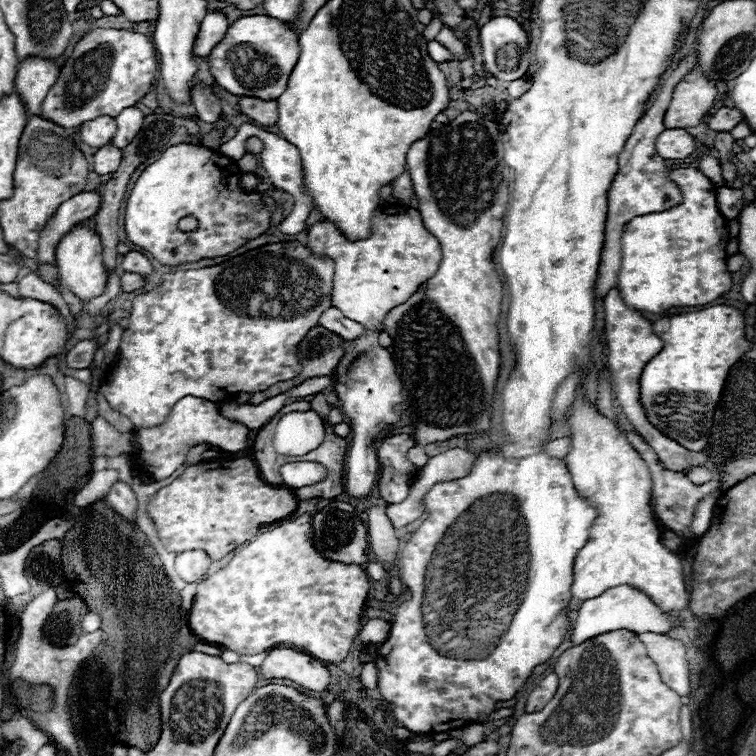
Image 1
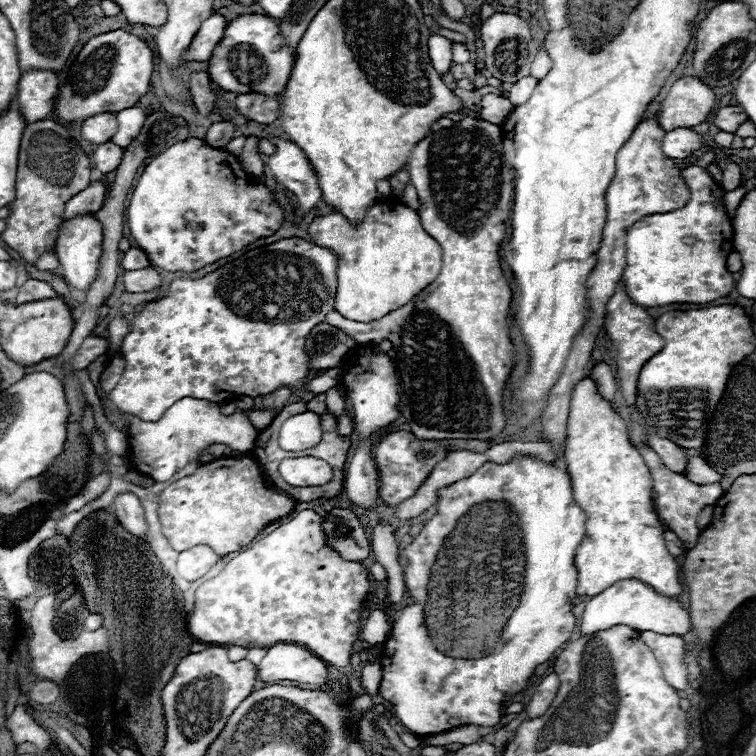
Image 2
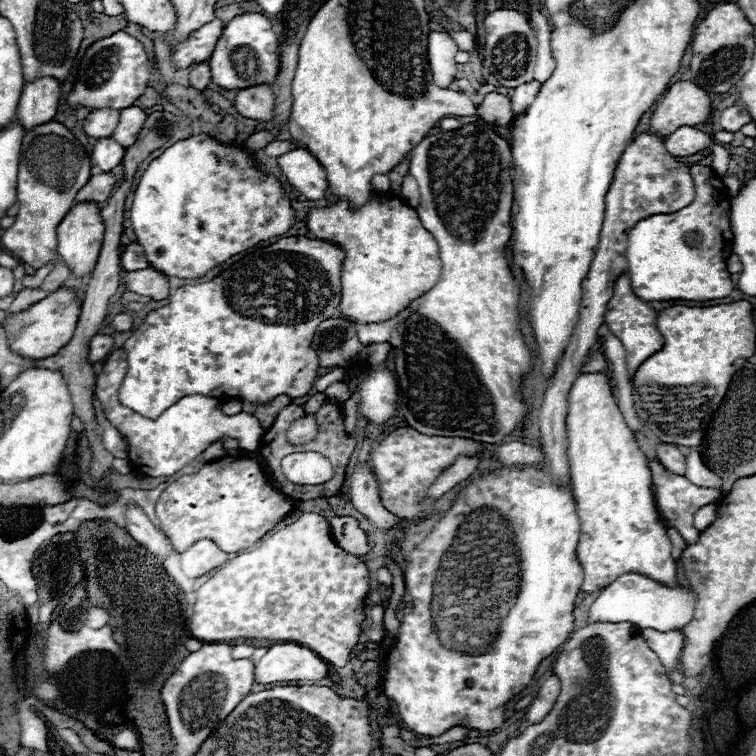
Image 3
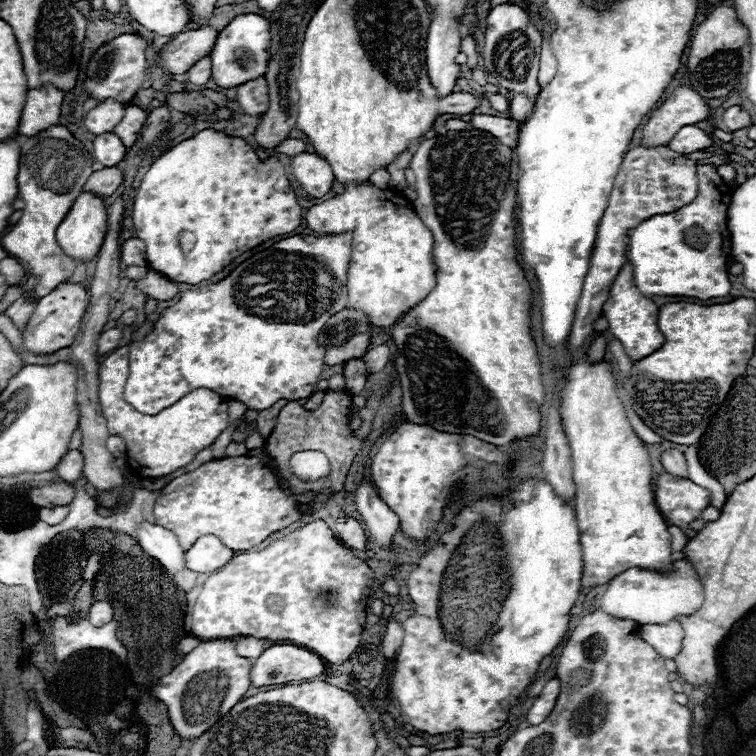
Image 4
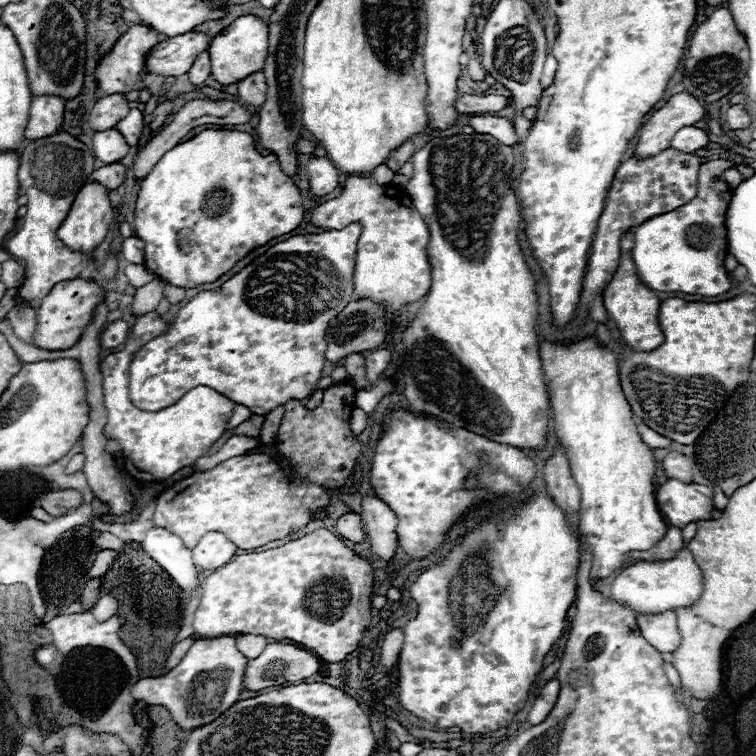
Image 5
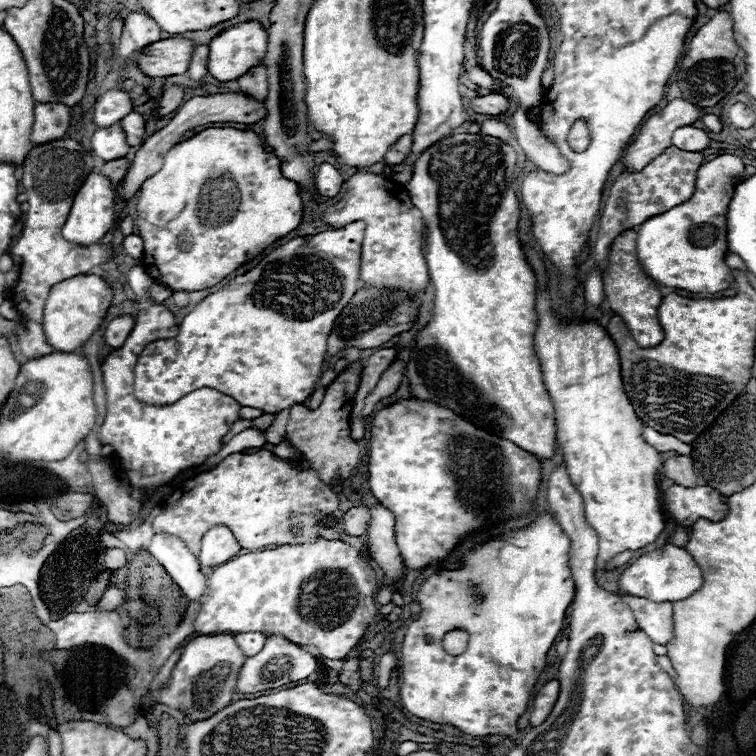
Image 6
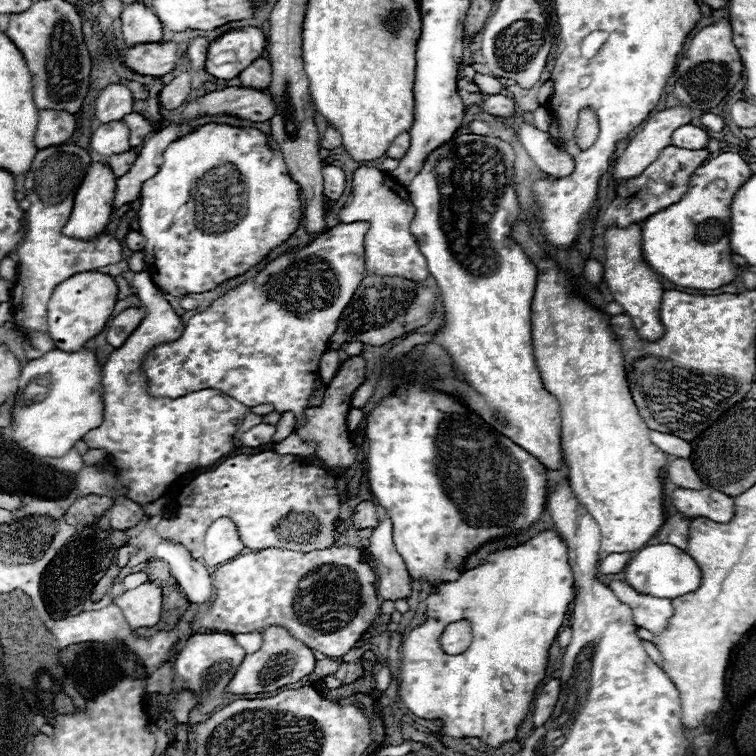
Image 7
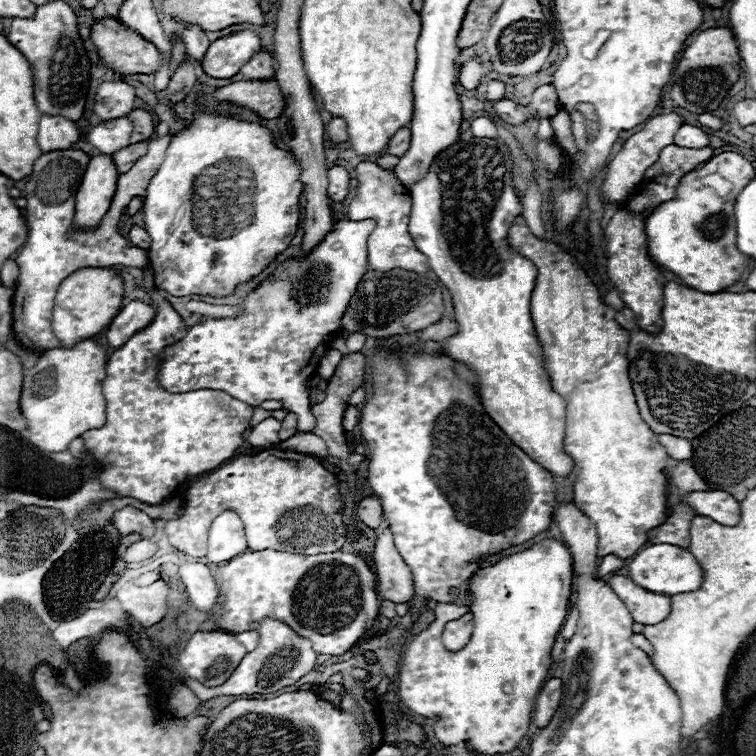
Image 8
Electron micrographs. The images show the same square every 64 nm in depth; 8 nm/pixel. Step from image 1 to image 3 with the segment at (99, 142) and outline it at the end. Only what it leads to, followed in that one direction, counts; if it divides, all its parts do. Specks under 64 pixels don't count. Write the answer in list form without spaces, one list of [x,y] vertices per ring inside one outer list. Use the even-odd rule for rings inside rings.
[[[114,108],[92,110],[84,118],[84,132],[86,132],[86,136],[96,138],[96,140],[112,136],[118,120],[120,120],[120,110],[114,110]]]

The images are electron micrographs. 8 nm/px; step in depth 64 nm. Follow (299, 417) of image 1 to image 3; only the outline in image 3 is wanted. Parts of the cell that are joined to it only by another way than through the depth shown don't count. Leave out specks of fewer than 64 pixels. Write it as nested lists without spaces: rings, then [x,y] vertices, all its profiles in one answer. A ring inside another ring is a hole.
[[[306,416],[304,420],[298,420],[290,426],[288,432],[288,440],[292,444],[306,444],[306,440],[314,440],[316,436],[316,424],[314,424],[314,416]]]

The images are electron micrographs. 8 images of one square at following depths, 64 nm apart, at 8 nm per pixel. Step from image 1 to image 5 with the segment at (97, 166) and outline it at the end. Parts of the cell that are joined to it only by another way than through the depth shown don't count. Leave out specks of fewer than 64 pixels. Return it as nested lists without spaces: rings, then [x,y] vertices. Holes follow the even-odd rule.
[[[110,128],[110,132],[96,132],[92,136],[92,150],[98,160],[112,164],[114,160],[122,160],[128,154],[130,146],[116,128]]]

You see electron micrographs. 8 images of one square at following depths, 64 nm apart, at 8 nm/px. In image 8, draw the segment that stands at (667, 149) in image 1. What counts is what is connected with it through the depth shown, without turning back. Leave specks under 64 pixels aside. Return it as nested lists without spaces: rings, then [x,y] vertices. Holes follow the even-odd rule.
[[[682,124],[674,136],[674,144],[682,148],[704,148],[708,146],[708,134],[696,126]]]

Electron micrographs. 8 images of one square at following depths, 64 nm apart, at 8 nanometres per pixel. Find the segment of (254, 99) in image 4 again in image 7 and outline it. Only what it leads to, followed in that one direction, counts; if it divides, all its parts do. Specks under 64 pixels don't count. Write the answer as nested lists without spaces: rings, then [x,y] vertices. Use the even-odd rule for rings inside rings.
[[[256,58],[248,68],[242,70],[240,74],[242,86],[252,86],[252,88],[268,88],[272,82],[272,66],[268,58]]]

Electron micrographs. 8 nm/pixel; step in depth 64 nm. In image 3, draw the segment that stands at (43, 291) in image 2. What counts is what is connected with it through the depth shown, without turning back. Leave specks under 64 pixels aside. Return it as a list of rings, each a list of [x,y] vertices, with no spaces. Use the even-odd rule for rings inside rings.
[[[24,288],[24,290],[20,290],[18,292],[18,296],[16,296],[16,300],[10,304],[10,308],[8,308],[8,312],[20,312],[20,310],[26,310],[26,308],[30,308],[32,304],[36,304],[36,302],[40,302],[42,298],[46,298],[48,296],[48,292],[42,292],[40,288]]]

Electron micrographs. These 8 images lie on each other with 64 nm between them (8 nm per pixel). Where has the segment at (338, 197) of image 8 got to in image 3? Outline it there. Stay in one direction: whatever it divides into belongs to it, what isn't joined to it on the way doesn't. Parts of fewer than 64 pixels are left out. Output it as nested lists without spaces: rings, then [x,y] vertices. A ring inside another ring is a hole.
[[[304,148],[292,150],[278,158],[282,176],[308,200],[324,198],[328,190],[328,176],[324,166]]]

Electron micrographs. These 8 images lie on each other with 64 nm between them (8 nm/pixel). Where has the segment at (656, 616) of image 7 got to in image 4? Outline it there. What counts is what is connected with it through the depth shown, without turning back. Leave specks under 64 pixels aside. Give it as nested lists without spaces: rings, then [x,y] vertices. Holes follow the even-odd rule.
[[[670,620],[668,624],[642,624],[640,634],[662,658],[674,658],[680,652],[684,636],[678,620]]]

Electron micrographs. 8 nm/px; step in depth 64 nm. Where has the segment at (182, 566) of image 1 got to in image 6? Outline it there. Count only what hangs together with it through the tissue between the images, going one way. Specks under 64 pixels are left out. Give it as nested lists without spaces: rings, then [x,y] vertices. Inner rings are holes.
[[[214,526],[202,538],[202,548],[200,548],[198,562],[202,566],[216,568],[216,566],[228,562],[238,552],[240,552],[240,544],[234,538],[232,530],[228,526]]]

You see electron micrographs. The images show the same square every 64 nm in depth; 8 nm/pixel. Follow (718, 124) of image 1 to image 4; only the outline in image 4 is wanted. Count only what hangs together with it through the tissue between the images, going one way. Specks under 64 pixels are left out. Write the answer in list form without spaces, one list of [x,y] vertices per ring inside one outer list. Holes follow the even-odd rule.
[[[732,106],[724,112],[722,116],[724,124],[734,132],[734,130],[742,130],[742,128],[748,128],[752,124],[752,116],[742,108],[742,106]]]

